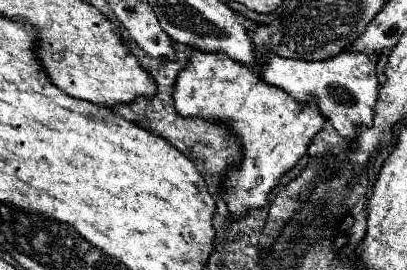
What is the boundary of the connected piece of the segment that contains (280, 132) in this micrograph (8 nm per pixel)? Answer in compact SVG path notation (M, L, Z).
M192 49L188 65L178 73L174 87L174 103L182 117L202 117L208 121L230 123L244 147L244 161L230 173L230 189L226 205L240 219L250 207L262 207L278 179L290 171L306 153L312 137L322 129L324 115L316 99L300 103L286 91L266 85L256 67L238 63L222 51L210 55Z

